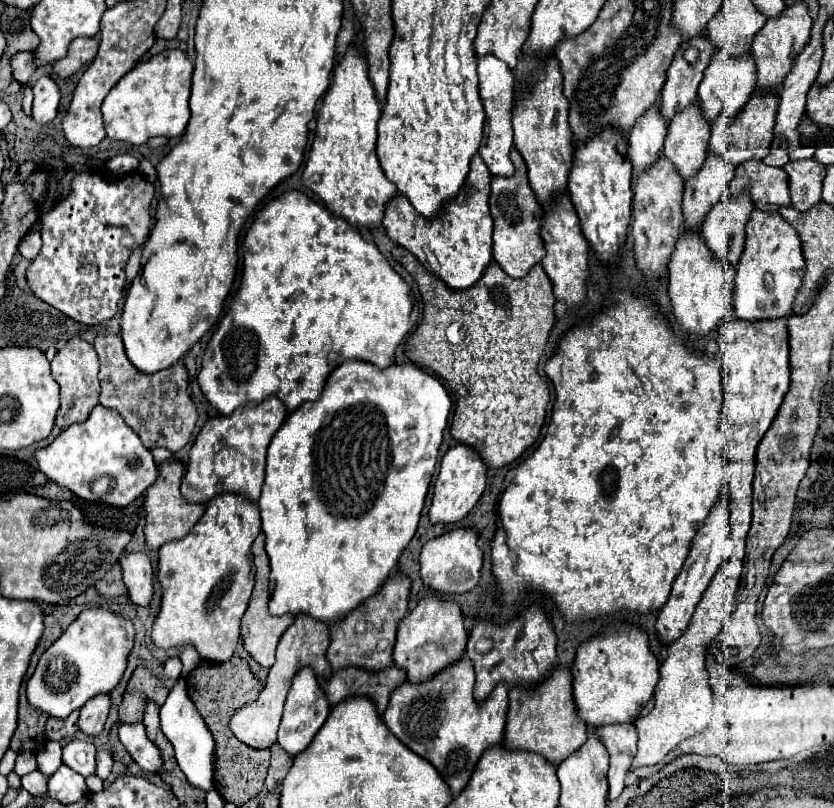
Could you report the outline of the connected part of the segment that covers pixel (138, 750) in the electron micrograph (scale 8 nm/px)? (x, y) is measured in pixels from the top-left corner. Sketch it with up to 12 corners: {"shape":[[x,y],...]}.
{"shape":[[120,724],[118,736],[142,770],[158,772],[162,758],[144,724]]}

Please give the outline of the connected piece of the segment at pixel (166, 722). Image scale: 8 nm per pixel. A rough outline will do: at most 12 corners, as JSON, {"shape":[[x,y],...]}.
{"shape":[[184,678],[160,726],[190,784],[214,788],[214,738]]}

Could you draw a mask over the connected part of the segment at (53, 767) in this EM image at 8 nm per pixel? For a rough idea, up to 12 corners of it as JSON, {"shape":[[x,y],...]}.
{"shape":[[46,742],[36,753],[38,770],[50,776],[62,764],[62,746]]}

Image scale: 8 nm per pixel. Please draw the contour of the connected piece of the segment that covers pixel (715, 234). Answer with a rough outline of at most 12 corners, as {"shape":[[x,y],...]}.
{"shape":[[726,198],[706,214],[702,236],[736,266],[750,198]]}

